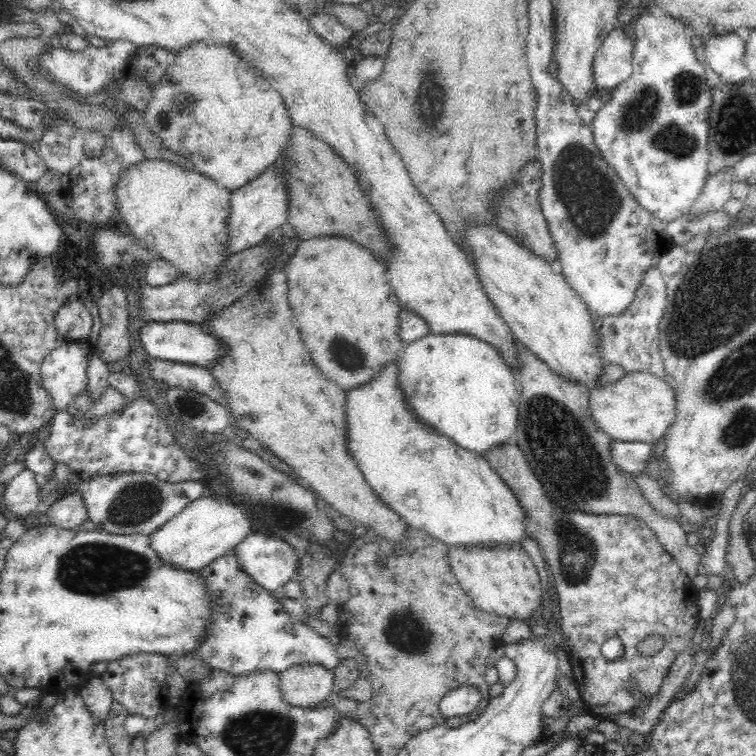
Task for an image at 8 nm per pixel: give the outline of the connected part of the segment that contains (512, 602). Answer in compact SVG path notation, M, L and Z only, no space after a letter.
M521 544L510 547L448 545L447 554L448 567L451 568L451 574L456 578L460 589L484 612L528 621L538 610L545 593L545 579L539 573L540 566L533 562Z

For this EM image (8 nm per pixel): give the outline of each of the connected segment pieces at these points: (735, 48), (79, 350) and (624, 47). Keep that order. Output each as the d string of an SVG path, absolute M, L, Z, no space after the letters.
M736 33L714 36L705 46L705 65L709 65L721 81L735 85L751 79L745 64L745 43Z
M67 341L42 363L43 385L52 396L56 410L72 408L73 400L88 391L86 370L91 351L89 341Z
M619 28L610 32L596 52L592 69L597 90L611 91L621 82L630 79L633 69L633 36L630 30Z

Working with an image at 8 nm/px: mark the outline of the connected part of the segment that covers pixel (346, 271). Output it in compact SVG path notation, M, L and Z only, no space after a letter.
M317 236L299 240L287 266L287 277L289 303L304 348L326 378L349 391L372 380L384 364L402 356L405 346L398 336L400 303L388 285L386 267L372 251L344 237Z

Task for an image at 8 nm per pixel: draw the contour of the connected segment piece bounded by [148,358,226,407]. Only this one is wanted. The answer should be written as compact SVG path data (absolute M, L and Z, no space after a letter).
M152 358L148 360L148 370L156 382L167 384L167 388L192 389L226 407L224 391L218 386L216 379L212 378L208 368L196 364Z

